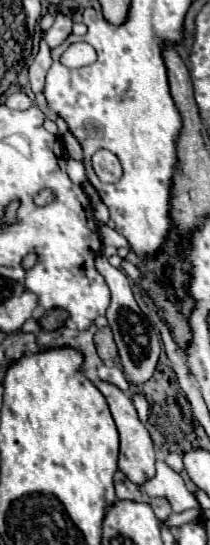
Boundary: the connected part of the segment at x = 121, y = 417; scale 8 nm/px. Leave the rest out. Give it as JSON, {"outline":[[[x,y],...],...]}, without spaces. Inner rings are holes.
{"outline":[[[96,380],[94,382],[96,388],[104,394],[104,398],[108,400],[108,406],[110,406],[110,412],[114,416],[114,422],[118,426],[118,434],[120,434],[120,458],[118,458],[118,468],[120,472],[128,478],[128,480],[134,480],[134,484],[138,484],[140,488],[144,486],[146,480],[154,478],[156,474],[156,452],[154,452],[154,442],[146,430],[146,426],[140,422],[138,414],[136,414],[136,408],[132,404],[132,398],[126,396],[120,388],[114,388],[114,384],[106,384],[102,380]]]}

